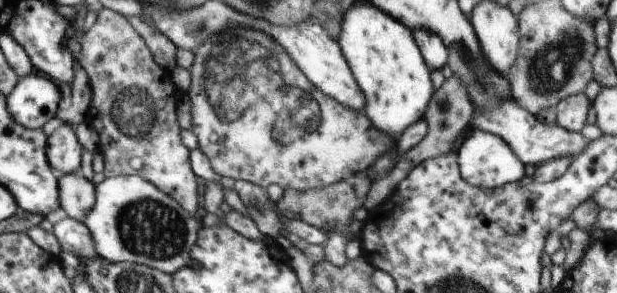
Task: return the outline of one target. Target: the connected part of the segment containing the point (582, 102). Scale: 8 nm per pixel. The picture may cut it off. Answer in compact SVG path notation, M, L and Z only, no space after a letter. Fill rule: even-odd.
M576 93L575 95L562 99L556 106L557 119L555 124L568 129L572 132L580 132L586 125L587 111L591 101L585 93Z

